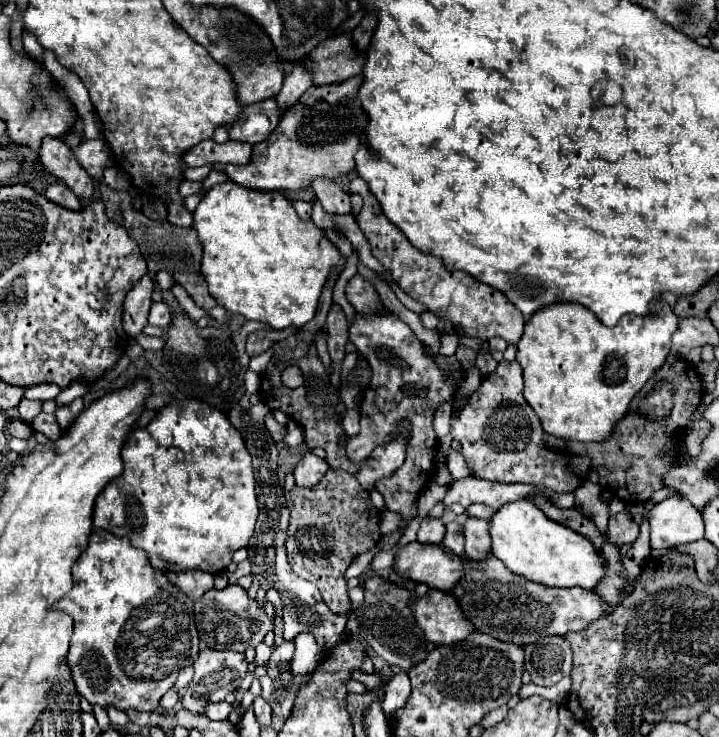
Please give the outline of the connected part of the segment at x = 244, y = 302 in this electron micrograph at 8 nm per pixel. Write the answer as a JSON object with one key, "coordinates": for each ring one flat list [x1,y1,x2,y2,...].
{"coordinates":[[224,181,204,193,192,217,192,229,196,229,202,243,200,273,216,305,222,305,230,313,240,313,246,319,268,323,272,329,306,325,316,313,330,267,344,267,346,263,342,253,312,221,302,221,296,215,292,203,280,191,244,189,234,181]]}

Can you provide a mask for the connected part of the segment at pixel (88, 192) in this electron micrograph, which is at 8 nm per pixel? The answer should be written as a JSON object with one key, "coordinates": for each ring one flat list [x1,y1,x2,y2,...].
{"coordinates":[[44,137,40,145,40,163,44,169,62,179,82,201,90,201,94,195,94,181,90,175,80,167,80,163,74,159,72,151,66,147,62,139,56,137]]}

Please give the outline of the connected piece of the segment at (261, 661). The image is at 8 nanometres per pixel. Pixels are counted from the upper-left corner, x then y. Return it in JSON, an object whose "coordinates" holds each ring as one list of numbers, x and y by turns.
{"coordinates":[[263,641,260,642,256,647,256,656,254,659,254,663,256,666,265,665,268,662,270,655,272,654,272,648,267,646]]}

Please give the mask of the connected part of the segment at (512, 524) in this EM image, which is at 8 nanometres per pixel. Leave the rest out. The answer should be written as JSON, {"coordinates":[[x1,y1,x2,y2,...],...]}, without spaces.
{"coordinates":[[532,501,504,503,488,525,492,555,496,555,512,573,544,583,548,587,584,587,594,589,604,577,604,559,594,545,580,533,550,521]]}

